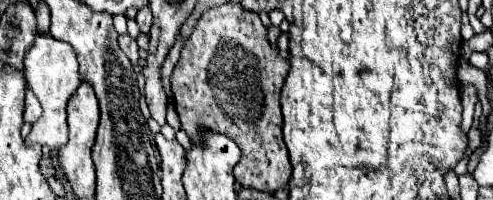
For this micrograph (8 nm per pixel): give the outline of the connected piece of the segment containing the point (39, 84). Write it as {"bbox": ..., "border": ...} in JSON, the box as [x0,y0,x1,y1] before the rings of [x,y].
{"bbox":[25,33,81,151],"border":[[[39,33],[33,41],[33,45],[25,53],[25,77],[29,83],[29,89],[37,95],[37,99],[43,105],[43,115],[33,123],[31,133],[27,135],[25,143],[39,143],[43,147],[51,147],[57,151],[61,145],[67,143],[67,117],[65,117],[65,107],[71,95],[77,91],[81,85],[81,79],[77,75],[77,59],[73,53],[73,47],[69,43],[53,39],[49,33]]]}

